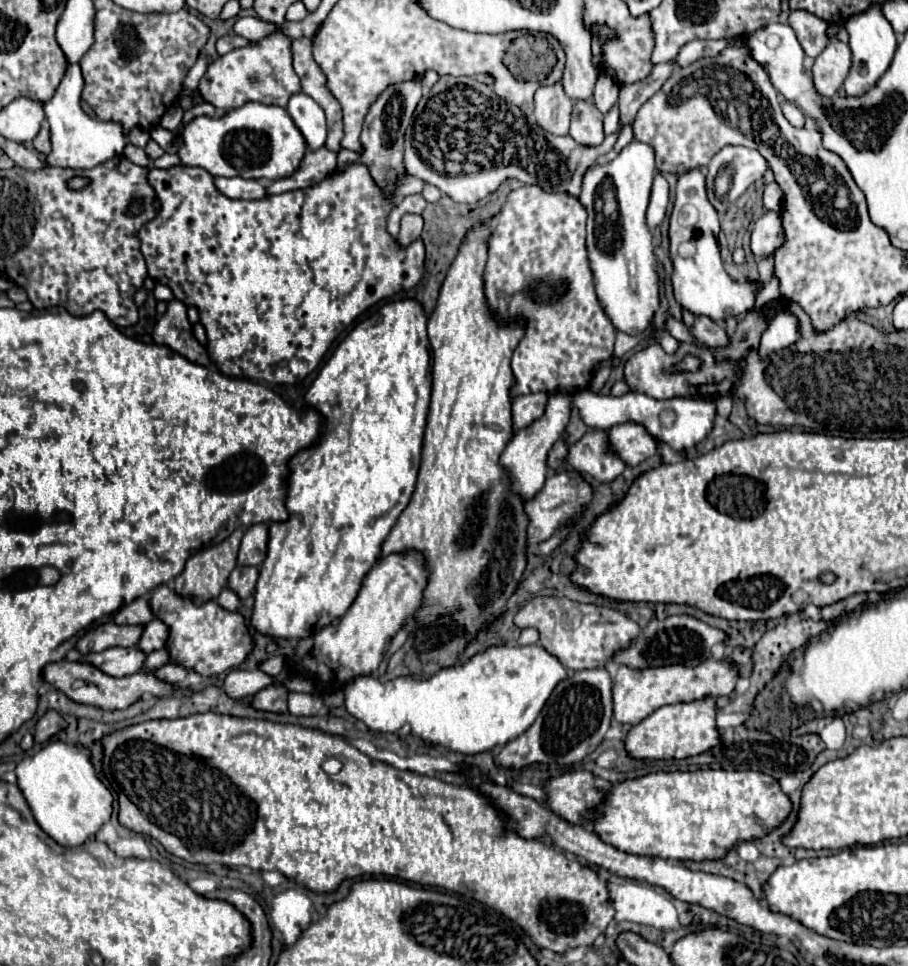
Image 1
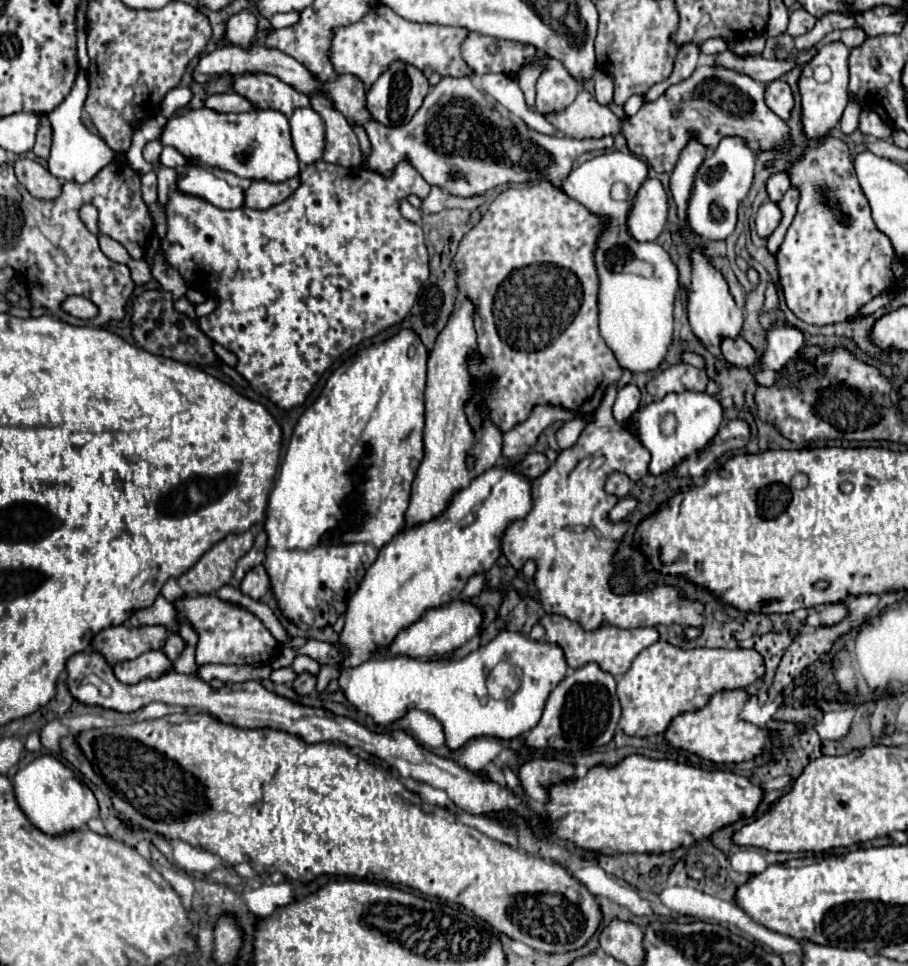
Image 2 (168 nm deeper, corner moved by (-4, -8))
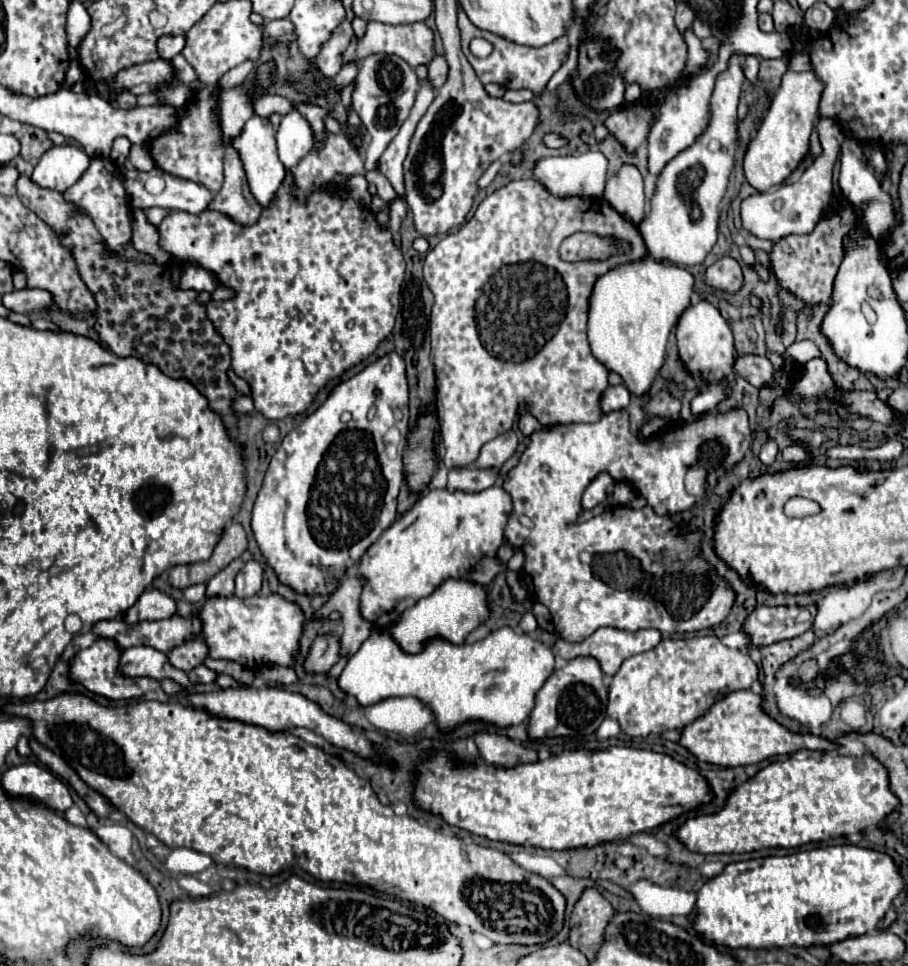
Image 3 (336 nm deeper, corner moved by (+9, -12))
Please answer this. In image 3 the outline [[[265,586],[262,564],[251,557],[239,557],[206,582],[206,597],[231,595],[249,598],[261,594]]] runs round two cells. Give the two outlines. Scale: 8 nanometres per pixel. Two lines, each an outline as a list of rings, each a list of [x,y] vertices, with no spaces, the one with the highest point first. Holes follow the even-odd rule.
[[[239,557],[215,574],[209,582],[206,582],[206,597],[234,595],[234,580],[245,563],[245,558]]]
[[[249,557],[234,580],[234,596],[249,598],[261,594],[263,592],[261,584],[264,588],[265,579],[262,564]]]

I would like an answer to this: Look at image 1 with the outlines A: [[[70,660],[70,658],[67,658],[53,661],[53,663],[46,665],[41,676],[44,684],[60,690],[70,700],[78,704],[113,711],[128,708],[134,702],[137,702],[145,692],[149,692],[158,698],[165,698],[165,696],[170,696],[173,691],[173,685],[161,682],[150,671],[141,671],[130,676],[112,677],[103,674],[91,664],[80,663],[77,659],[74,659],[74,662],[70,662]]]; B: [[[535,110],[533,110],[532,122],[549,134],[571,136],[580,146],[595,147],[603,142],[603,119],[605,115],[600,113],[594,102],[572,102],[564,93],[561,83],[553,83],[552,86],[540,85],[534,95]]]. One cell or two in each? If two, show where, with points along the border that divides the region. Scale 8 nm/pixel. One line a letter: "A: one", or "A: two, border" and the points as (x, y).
A: one
B: two, border (574, 103), (570, 115), (569, 135)

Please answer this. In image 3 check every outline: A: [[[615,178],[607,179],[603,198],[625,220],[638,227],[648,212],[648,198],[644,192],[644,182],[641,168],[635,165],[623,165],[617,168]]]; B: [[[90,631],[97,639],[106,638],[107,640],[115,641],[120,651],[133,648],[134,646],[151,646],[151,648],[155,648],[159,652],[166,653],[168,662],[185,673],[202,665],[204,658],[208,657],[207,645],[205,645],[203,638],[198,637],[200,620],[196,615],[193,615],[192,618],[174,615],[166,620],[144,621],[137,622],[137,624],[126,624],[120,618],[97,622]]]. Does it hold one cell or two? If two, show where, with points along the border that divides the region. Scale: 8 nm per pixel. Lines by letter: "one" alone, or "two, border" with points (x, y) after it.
A: one
B: two, border (197, 637), (192, 636), (182, 641), (166, 653)

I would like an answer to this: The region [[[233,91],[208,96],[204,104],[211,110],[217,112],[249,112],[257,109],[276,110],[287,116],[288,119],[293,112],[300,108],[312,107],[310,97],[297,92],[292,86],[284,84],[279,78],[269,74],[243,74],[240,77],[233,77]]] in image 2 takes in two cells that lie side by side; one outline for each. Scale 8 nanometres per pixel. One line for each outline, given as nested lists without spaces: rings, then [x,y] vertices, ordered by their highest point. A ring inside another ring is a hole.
[[[243,74],[240,77],[233,77],[233,91],[241,96],[245,96],[257,107],[257,109],[276,110],[287,116],[288,119],[293,112],[300,108],[312,107],[310,97],[301,92],[297,92],[292,86],[284,84],[279,78],[269,74]]]
[[[234,91],[212,94],[205,100],[204,104],[211,110],[217,110],[217,112],[241,113],[257,110],[252,101]]]

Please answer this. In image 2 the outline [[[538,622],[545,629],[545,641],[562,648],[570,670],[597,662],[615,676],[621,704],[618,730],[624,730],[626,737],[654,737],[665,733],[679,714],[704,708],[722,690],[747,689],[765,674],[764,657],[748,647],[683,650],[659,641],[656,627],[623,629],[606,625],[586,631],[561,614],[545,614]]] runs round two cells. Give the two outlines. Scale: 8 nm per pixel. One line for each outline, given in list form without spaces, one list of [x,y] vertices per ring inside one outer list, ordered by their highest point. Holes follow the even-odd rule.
[[[545,614],[540,617],[539,624],[545,629],[545,641],[557,644],[562,648],[566,663],[570,670],[580,668],[588,662],[597,662],[615,678],[623,676],[630,669],[636,656],[659,642],[660,634],[656,627],[643,627],[634,629],[617,628],[616,626],[601,626],[597,630],[586,631],[577,622],[561,616],[561,614]]]
[[[665,641],[655,642],[636,656],[623,676],[616,678],[621,704],[618,730],[624,730],[626,737],[665,733],[676,716],[704,708],[718,692],[753,686],[765,674],[764,663],[764,657],[748,647],[683,650]]]

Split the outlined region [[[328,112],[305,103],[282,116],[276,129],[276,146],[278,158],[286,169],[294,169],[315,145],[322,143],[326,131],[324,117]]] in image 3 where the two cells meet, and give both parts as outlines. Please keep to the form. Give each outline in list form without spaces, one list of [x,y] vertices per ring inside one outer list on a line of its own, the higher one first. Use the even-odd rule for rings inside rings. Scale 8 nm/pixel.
[[[313,103],[301,104],[298,107],[298,112],[308,120],[311,129],[313,129],[316,143],[322,143],[325,134],[324,117],[329,111],[323,109],[322,107],[316,106]]]
[[[293,107],[282,116],[276,129],[278,158],[286,169],[294,169],[313,147],[317,145],[308,120]]]

